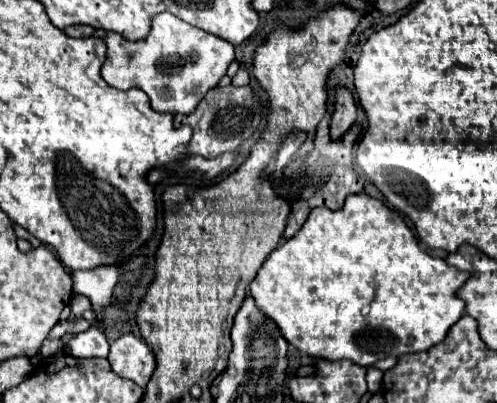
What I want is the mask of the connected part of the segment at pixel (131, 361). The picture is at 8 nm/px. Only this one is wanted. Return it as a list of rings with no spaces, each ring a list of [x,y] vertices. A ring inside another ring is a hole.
[[[124,333],[118,339],[110,341],[108,361],[116,375],[134,381],[140,387],[148,383],[156,365],[152,349],[134,333]]]

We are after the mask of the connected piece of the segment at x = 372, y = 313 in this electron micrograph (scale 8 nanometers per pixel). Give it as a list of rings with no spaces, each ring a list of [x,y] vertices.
[[[358,193],[358,195],[348,195],[346,203],[342,209],[338,211],[330,211],[324,207],[316,207],[310,211],[306,223],[300,227],[300,231],[288,239],[282,247],[276,247],[268,259],[264,261],[264,265],[260,267],[260,271],[256,273],[254,281],[250,283],[250,295],[254,297],[254,303],[260,311],[264,311],[264,315],[268,315],[270,319],[276,321],[276,325],[280,327],[280,333],[284,333],[284,339],[296,347],[298,351],[312,355],[312,357],[320,357],[320,359],[328,359],[328,361],[340,361],[340,359],[350,359],[362,367],[370,367],[372,363],[376,363],[378,359],[384,359],[388,355],[404,355],[404,353],[418,353],[418,351],[426,351],[430,347],[434,347],[436,343],[440,343],[448,329],[464,315],[464,301],[456,297],[458,287],[468,279],[468,273],[458,271],[456,267],[448,265],[444,259],[436,259],[430,257],[426,251],[422,251],[418,247],[416,237],[412,235],[412,231],[408,229],[408,225],[404,223],[404,219],[396,213],[396,211],[388,211],[384,207],[382,201],[366,195],[366,193]]]

